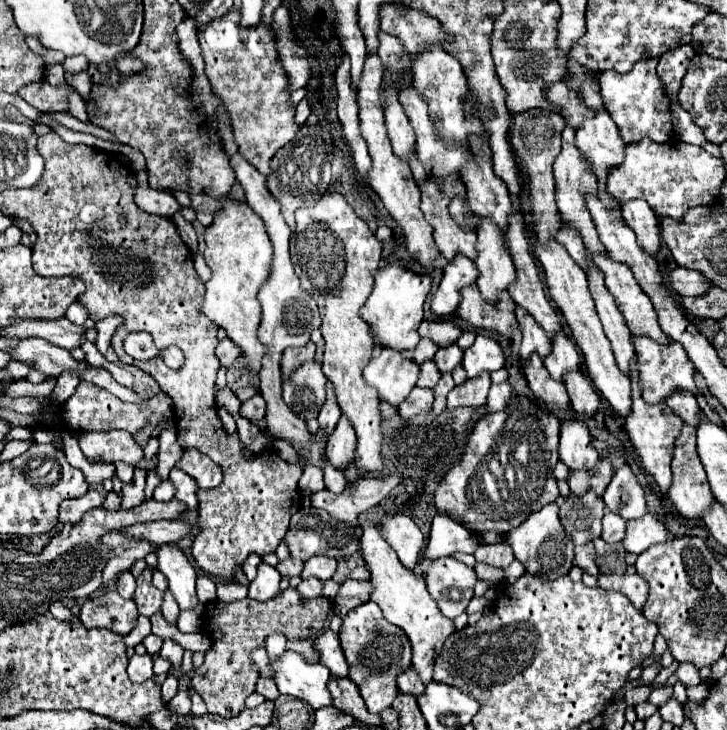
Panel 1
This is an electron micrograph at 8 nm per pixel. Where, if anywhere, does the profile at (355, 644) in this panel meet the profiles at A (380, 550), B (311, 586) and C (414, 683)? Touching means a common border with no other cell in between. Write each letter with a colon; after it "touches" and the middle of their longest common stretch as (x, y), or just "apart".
A: touches (395, 626)
B: apart
C: touches (397, 676)

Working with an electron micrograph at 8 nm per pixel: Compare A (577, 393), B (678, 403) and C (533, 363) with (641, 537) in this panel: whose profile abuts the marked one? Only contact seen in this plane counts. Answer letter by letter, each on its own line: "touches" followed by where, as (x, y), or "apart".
A: apart
B: apart
C: apart

